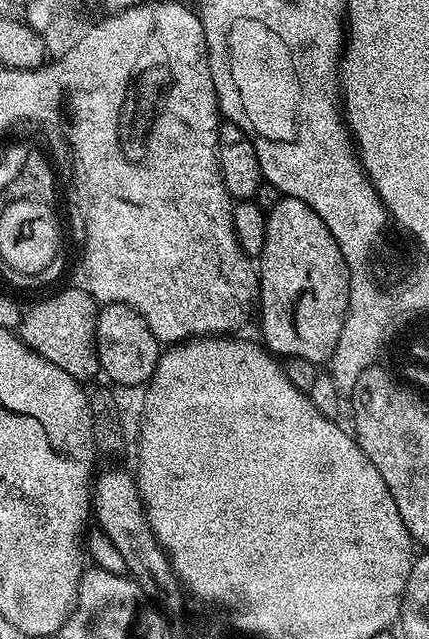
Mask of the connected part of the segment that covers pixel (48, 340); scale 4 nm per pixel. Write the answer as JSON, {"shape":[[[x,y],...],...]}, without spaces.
{"shape":[[[79,287],[58,291],[40,300],[31,311],[27,310],[23,314],[16,331],[22,342],[40,353],[40,357],[52,361],[52,365],[60,365],[60,369],[64,369],[73,379],[87,381],[100,371],[96,339],[100,307],[94,302],[89,290]]]}

